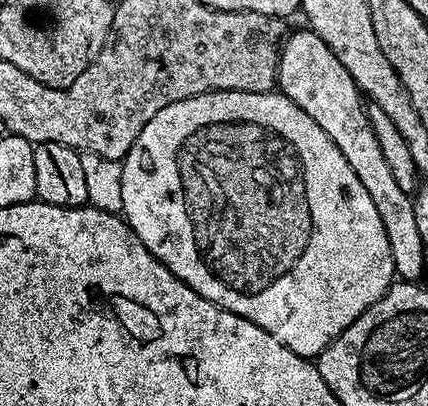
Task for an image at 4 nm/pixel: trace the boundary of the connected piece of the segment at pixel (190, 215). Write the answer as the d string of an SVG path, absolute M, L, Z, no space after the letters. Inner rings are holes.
M276 90L267 93L243 93L242 91L208 91L183 101L175 101L175 105L167 105L167 109L159 109L147 125L139 133L139 137L131 145L121 163L123 169L123 218L129 228L143 241L143 245L159 260L179 281L183 281L195 293L199 293L207 301L211 301L224 311L235 313L255 325L259 325L275 341L287 345L297 355L316 357L351 321L355 321L379 297L395 279L391 245L387 241L387 233L383 229L383 221L379 221L379 209L375 209L375 201L371 201L367 189L363 189L363 181L355 177L355 169L347 165L347 157L339 153L339 145L295 105L285 95Z

